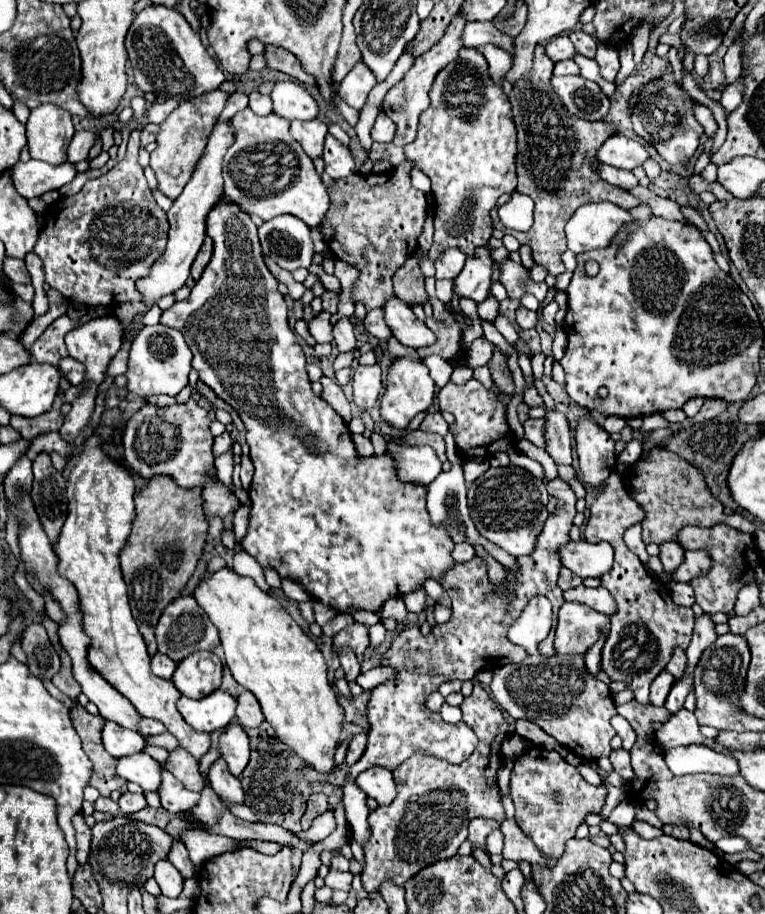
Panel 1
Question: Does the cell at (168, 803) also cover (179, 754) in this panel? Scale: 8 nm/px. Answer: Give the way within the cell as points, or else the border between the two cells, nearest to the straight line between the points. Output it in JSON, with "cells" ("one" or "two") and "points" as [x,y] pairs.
{"cells":"two","points":[[165,766],[188,791],[201,793]]}

